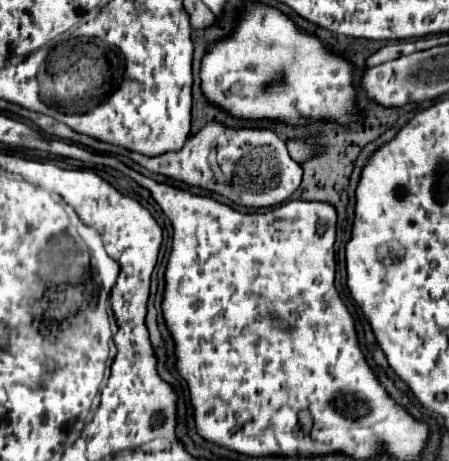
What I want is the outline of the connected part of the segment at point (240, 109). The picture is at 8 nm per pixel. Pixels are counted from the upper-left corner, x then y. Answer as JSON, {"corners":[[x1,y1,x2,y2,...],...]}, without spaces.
{"corners":[[250,5,230,39,208,47,200,77,204,97,238,119,268,117,294,125,316,119,348,125,358,119,352,65,330,53,318,37,302,33,286,15,266,5]]}

